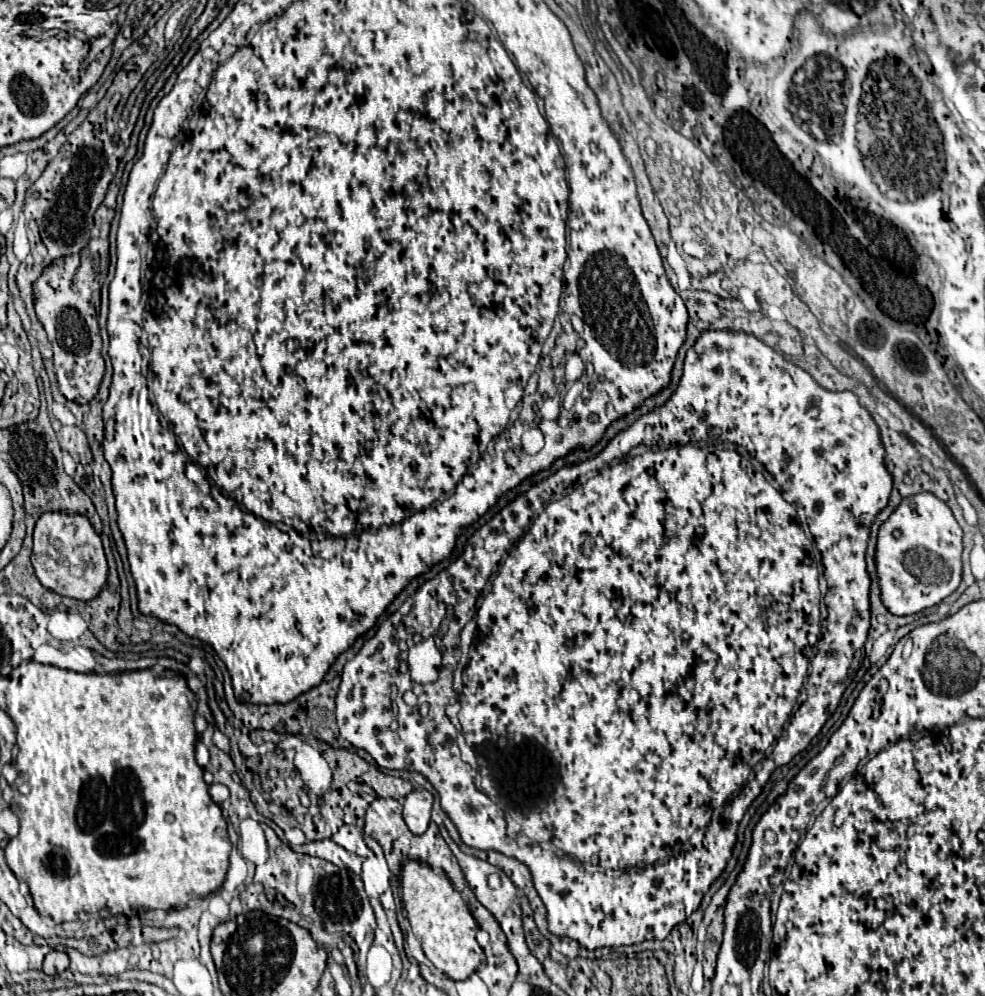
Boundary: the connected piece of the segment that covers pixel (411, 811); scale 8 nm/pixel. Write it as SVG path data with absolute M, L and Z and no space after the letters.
M424 788L412 790L404 798L404 822L414 834L424 834L430 822L430 810L432 810L432 794Z

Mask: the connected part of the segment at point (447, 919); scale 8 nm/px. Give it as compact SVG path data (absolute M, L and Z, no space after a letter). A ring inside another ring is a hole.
M410 860L402 866L402 902L414 936L422 942L426 958L452 980L468 978L484 960L484 952L476 942L478 924L472 918L460 892L444 874L436 874L428 864Z

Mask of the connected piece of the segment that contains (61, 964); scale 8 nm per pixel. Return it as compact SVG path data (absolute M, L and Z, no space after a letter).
M50 950L44 958L44 972L46 974L62 974L70 966L70 958L62 950Z

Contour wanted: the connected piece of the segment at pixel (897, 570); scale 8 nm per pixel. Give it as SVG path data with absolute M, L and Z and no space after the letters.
M930 492L904 498L878 532L876 566L882 602L896 616L916 614L948 598L962 580L962 528L946 502Z

